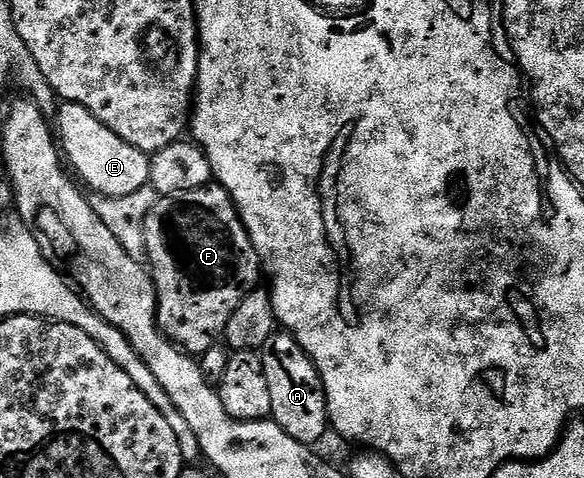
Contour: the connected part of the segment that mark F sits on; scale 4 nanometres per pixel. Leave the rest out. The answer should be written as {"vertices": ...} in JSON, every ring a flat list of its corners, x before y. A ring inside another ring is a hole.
{"vertices":[[211,184,209,186,201,186,200,188,192,188,192,192,176,192,175,194,159,197,158,203,151,208,150,215,146,218,145,226,142,227,142,237,144,239,144,247,146,246,146,254,150,257,148,266,153,273,154,287,158,293,158,324,162,333,175,346,182,347,191,356,206,354,225,335,226,325,232,320,232,314,236,312,236,308,240,308,240,304,253,290,259,289,260,282,258,282,258,277,261,279,264,274,262,264,258,260,256,248,240,220,238,209,234,206,232,196,223,186]]}

